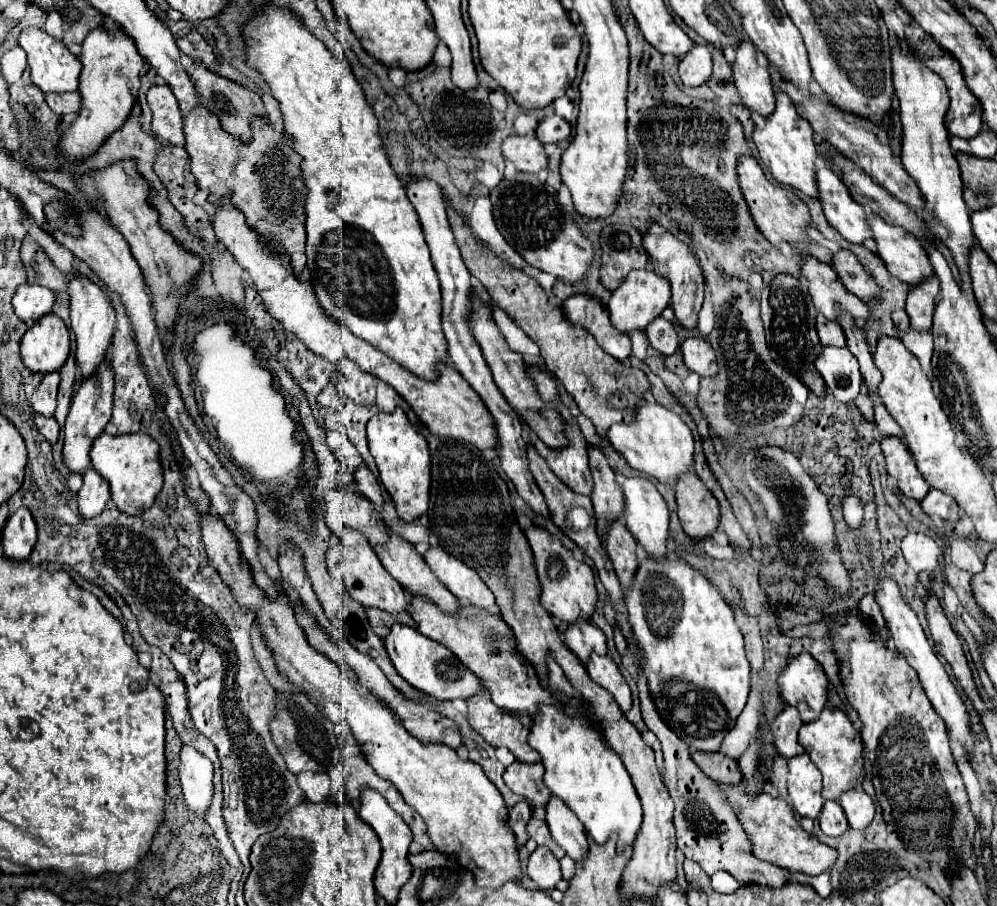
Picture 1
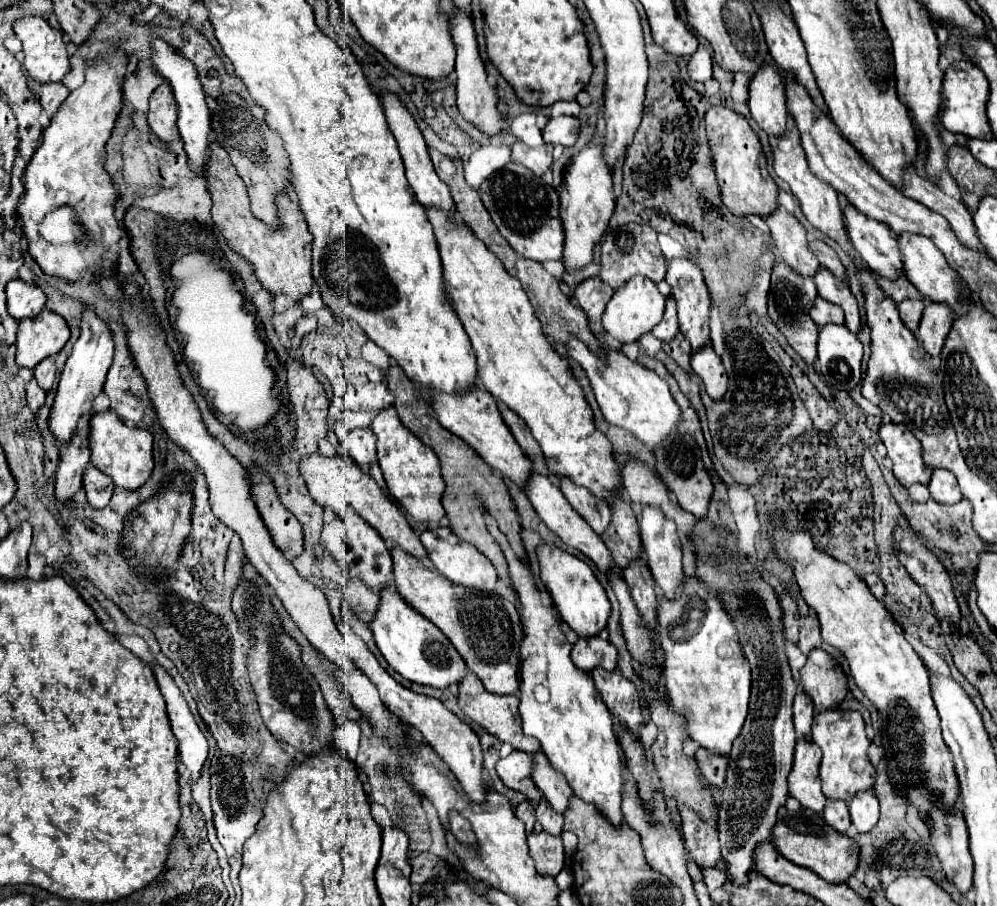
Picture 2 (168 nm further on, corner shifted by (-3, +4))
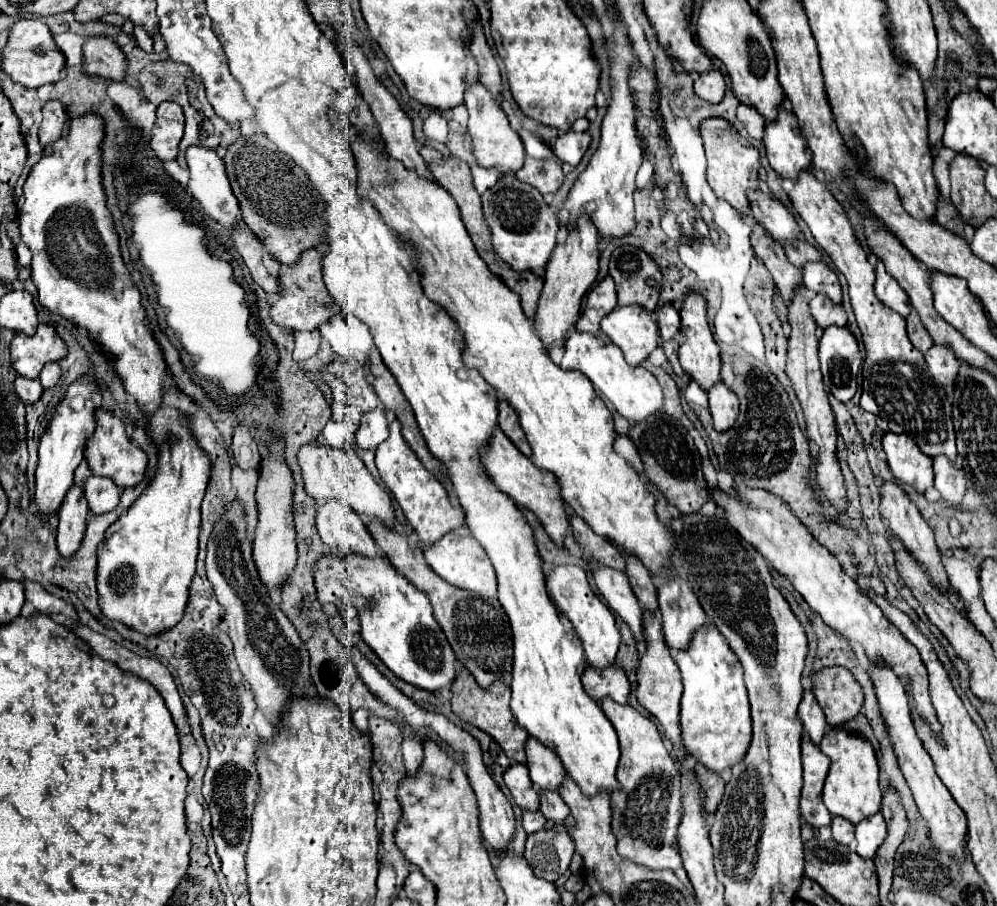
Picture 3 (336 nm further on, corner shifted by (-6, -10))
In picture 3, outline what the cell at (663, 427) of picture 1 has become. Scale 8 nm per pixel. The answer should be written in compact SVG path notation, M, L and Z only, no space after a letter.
M574 331L568 341L566 341L566 351L564 351L564 357L560 361L560 367L564 371L580 371L584 373L592 385L602 393L606 395L606 399L618 409L618 413L622 417L626 417L630 423L634 421L644 421L648 415L656 413L662 409L664 405L664 395L662 395L662 389L656 381L656 377L646 371L642 365L638 367L632 367L626 363L622 351L618 345L614 343L604 343L600 341L598 337L590 335L590 333L580 333L580 331Z

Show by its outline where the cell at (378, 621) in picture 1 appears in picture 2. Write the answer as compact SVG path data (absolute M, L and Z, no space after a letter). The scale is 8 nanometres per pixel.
M351 579L345 587L345 601L361 621L373 621L375 611L379 607L379 595L359 583L359 579Z

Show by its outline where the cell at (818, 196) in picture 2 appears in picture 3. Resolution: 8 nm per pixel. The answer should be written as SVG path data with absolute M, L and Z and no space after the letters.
M810 171L800 173L798 181L790 189L790 201L804 223L810 227L816 243L830 255L832 263L846 277L850 289L852 309L862 331L862 341L866 347L866 359L862 363L862 399L860 407L882 417L890 431L910 435L918 447L936 457L940 453L948 455L952 461L956 457L954 427L952 427L952 409L946 407L946 393L942 387L934 385L930 373L926 371L924 355L914 349L906 335L904 317L888 311L874 295L874 267L868 263L868 255L862 245L856 241L854 231L848 223L848 217L840 203L832 197L822 181L818 181Z

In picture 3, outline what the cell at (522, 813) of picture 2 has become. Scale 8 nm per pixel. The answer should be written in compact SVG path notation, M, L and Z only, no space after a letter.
M524 811L524 829L526 829L526 833L536 833L536 831L540 831L542 827L546 827L546 817L540 813L540 811L534 811L534 813L530 813L530 811Z

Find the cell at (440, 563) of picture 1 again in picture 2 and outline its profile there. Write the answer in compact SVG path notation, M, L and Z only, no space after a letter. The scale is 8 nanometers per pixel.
M441 527L437 531L423 531L423 535L419 537L423 547L427 549L429 561L433 563L433 567L447 577L449 581L453 581L455 585L463 585L463 587L473 587L473 589L487 589L493 591L495 583L497 583L497 573L495 567L491 565L491 561L487 561L487 557L483 557L483 553L479 553L473 545L461 541L457 535L451 533L449 527Z

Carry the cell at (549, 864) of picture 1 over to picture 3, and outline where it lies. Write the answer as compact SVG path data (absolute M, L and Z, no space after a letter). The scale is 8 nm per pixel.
M566 825L562 827L544 827L542 831L528 835L526 839L526 861L530 863L534 875L556 881L566 873L570 859L574 855L574 841Z

